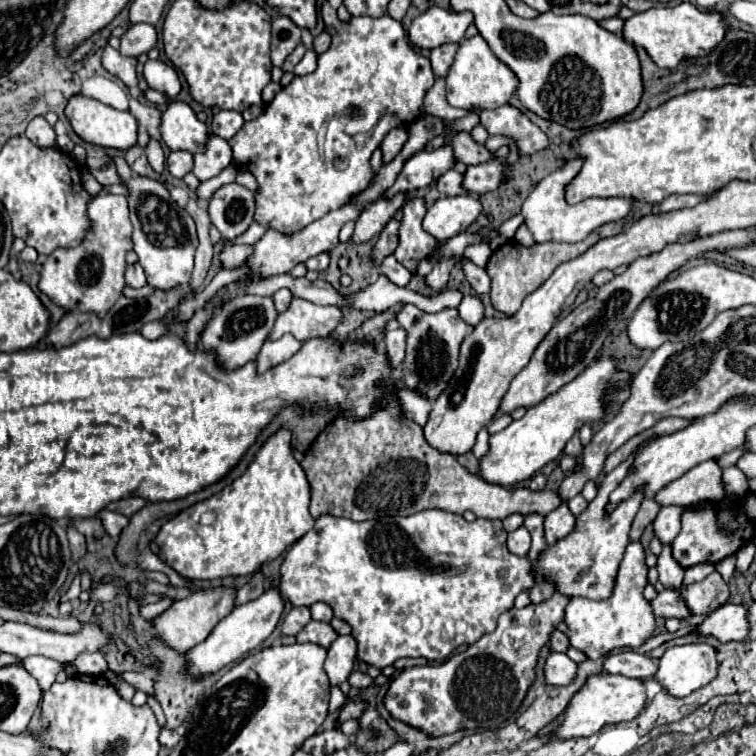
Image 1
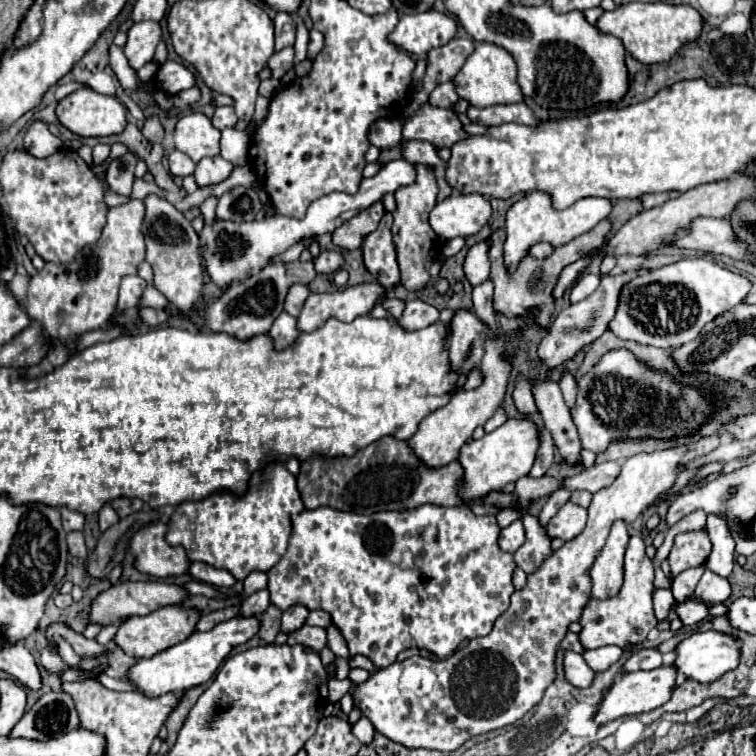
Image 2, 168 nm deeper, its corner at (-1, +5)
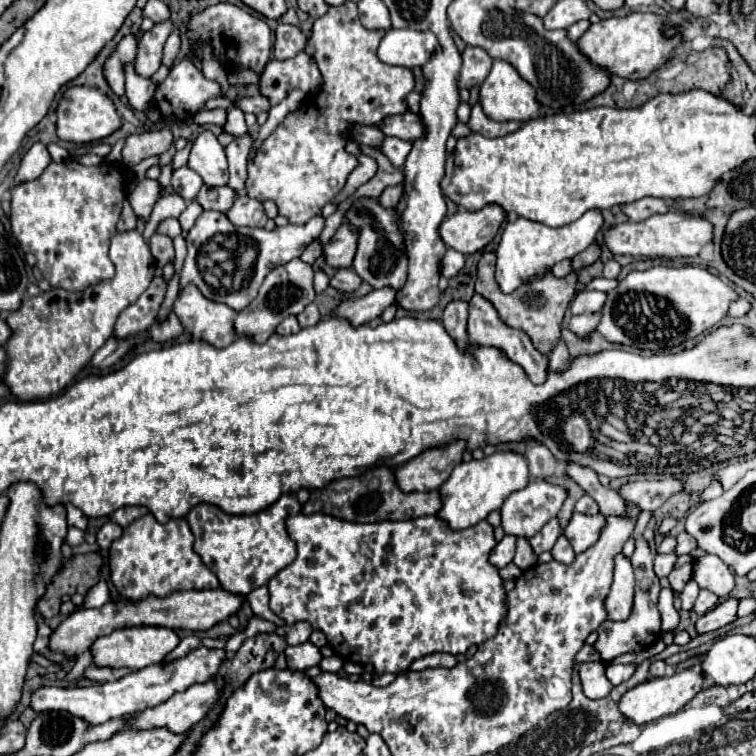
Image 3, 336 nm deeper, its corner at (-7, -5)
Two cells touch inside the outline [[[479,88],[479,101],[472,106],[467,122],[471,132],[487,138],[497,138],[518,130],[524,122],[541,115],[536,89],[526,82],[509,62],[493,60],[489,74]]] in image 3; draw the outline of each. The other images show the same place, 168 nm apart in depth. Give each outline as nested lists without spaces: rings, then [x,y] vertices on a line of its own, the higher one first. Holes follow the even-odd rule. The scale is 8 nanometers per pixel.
[[[493,60],[493,66],[484,83],[479,85],[479,102],[488,118],[497,122],[514,120],[526,122],[541,115],[536,89],[518,74],[516,68],[504,60]]]
[[[479,101],[472,106],[471,116],[467,122],[467,126],[471,132],[477,132],[477,134],[482,134],[487,138],[497,138],[510,134],[510,132],[518,130],[522,124],[523,122],[514,120],[497,122],[488,118]]]

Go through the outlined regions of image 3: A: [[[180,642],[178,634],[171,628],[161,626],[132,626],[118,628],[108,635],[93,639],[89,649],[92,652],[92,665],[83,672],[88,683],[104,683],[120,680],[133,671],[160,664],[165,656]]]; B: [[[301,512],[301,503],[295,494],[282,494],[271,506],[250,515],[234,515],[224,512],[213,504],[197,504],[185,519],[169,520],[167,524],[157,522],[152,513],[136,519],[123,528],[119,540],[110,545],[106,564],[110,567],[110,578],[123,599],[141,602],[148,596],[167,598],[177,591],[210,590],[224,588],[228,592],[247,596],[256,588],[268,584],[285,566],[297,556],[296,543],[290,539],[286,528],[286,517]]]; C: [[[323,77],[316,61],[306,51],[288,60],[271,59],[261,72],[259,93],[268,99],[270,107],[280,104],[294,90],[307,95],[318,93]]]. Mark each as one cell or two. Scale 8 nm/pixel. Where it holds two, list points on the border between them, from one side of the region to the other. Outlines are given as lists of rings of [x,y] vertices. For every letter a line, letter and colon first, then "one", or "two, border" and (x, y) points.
A: two, border (92, 665), (124, 666), (133, 670)
B: two, border (185, 518), (194, 538), (192, 542), (193, 550), (215, 575), (221, 586)
C: one

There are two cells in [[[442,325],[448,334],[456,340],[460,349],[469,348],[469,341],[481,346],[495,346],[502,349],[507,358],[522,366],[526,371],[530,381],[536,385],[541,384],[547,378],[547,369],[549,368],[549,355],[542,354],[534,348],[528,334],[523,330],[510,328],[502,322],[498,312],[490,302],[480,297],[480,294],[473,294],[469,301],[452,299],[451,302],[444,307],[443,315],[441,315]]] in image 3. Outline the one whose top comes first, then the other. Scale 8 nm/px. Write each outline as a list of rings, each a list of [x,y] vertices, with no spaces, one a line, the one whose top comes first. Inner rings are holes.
[[[473,294],[472,299],[469,300],[466,331],[468,332],[469,341],[481,344],[481,346],[495,346],[495,348],[502,349],[507,358],[511,358],[512,361],[524,368],[530,381],[536,385],[543,383],[547,378],[549,355],[538,352],[532,345],[528,334],[523,330],[506,326],[496,309],[494,309],[494,306],[490,302],[485,301],[485,298],[480,297],[480,294]]]
[[[452,299],[451,302],[444,307],[443,315],[441,315],[442,325],[448,334],[456,340],[460,349],[469,348],[469,336],[466,331],[468,321],[469,301]]]

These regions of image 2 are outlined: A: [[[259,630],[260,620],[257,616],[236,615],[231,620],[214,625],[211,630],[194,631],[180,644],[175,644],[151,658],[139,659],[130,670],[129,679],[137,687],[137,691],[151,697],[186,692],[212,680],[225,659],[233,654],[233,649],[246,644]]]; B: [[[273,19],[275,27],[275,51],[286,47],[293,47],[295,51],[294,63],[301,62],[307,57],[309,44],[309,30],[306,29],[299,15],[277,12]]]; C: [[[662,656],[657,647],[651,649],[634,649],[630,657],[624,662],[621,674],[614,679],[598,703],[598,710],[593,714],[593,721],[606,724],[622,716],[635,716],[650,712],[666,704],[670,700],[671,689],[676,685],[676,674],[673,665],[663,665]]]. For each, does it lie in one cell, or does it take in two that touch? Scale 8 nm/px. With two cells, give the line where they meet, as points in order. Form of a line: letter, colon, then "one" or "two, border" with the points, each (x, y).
A: one
B: two, border (294, 16), (296, 28), (293, 46)
C: two, border (662, 665), (653, 669), (622, 671)

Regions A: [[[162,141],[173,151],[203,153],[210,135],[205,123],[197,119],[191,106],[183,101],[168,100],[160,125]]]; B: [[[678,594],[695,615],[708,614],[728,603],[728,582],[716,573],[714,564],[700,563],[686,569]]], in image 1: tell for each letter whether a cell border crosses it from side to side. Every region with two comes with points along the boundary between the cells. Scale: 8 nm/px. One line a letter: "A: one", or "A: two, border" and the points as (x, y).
A: one
B: two, border (715, 572), (711, 572), (692, 584), (682, 586)

